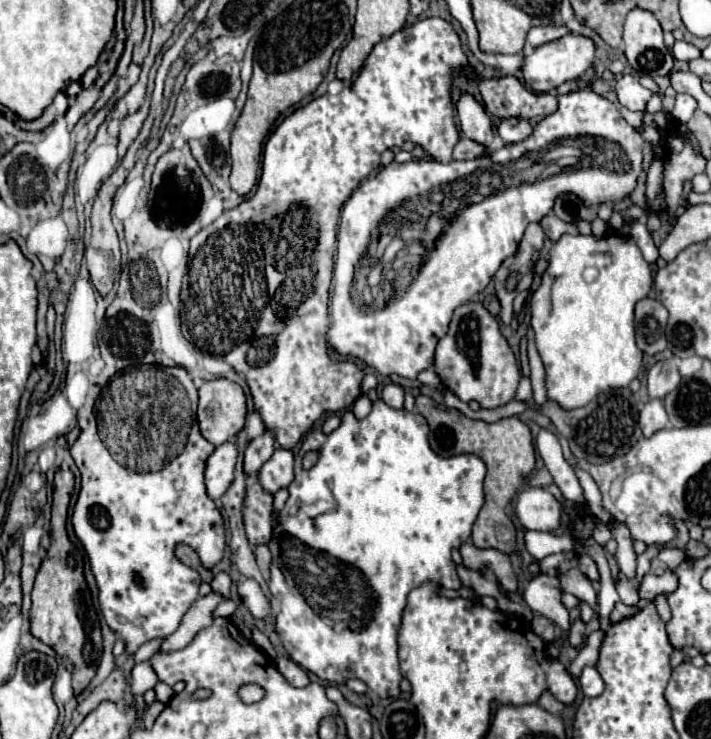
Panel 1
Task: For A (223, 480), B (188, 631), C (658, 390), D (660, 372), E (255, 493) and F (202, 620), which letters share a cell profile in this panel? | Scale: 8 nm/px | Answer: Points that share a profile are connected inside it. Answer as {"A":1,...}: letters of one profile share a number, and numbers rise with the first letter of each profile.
{"A":1,"B":2,"C":3,"D":3,"E":4,"F":2}

